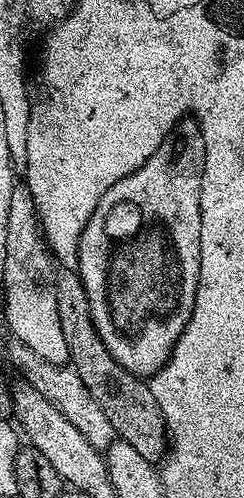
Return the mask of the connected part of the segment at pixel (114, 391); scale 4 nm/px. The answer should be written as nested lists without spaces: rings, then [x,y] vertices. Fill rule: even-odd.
[[[62,269],[55,279],[56,305],[63,338],[67,343],[70,365],[81,378],[81,382],[85,384],[91,396],[104,410],[116,435],[120,439],[126,440],[131,446],[135,446],[135,451],[143,454],[143,458],[154,462],[160,461],[166,455],[167,429],[163,414],[153,397],[152,387],[144,379],[128,372],[106,350],[106,346],[93,324],[88,292],[82,287],[80,276],[76,271]]]

